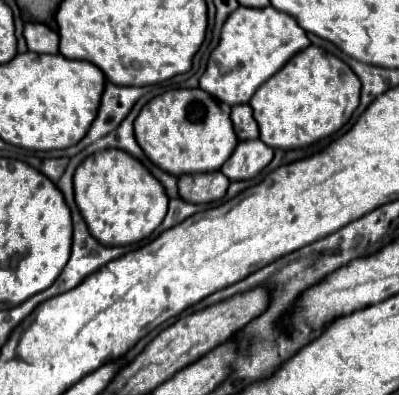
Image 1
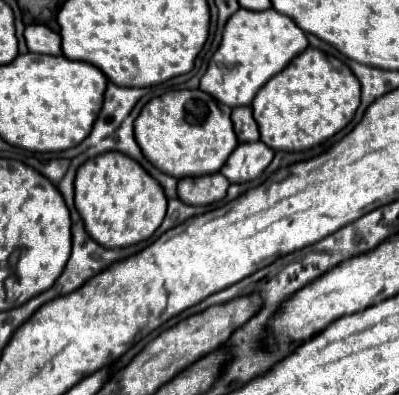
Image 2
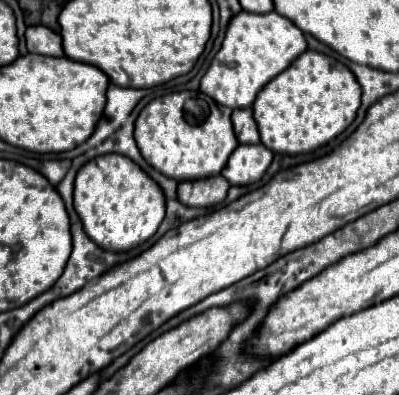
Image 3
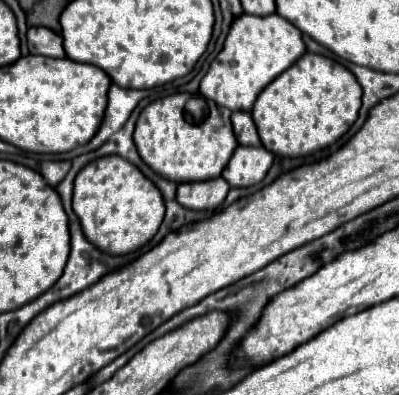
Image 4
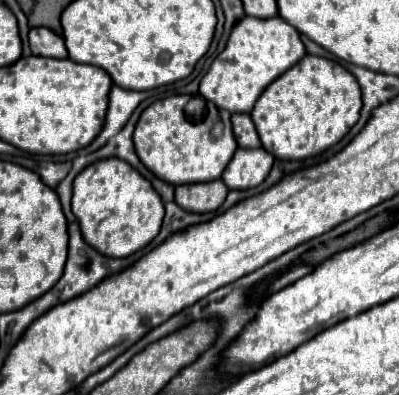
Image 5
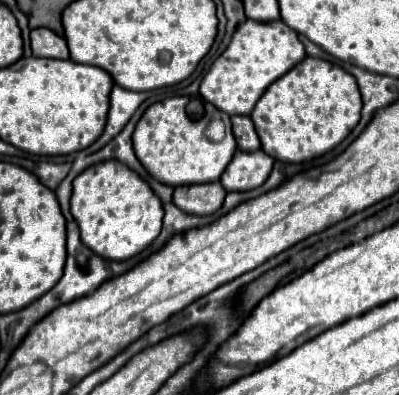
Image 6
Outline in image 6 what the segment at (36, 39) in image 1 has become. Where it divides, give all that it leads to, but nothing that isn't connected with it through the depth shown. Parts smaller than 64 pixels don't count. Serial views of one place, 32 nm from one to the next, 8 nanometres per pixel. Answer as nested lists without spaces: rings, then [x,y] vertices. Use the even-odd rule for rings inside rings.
[[[36,28],[36,30],[32,30],[30,32],[30,46],[32,46],[32,54],[34,56],[60,58],[60,60],[68,58],[66,40],[60,38],[58,34],[54,34],[48,28]]]

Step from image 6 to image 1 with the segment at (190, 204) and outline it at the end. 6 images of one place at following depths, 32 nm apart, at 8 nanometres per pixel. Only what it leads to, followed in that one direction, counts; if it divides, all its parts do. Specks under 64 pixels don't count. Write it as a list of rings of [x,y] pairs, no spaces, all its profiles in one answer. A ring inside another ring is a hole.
[[[220,170],[210,172],[210,174],[208,172],[206,174],[186,174],[178,178],[180,196],[192,204],[218,202],[224,198],[228,186],[230,186],[230,180]]]

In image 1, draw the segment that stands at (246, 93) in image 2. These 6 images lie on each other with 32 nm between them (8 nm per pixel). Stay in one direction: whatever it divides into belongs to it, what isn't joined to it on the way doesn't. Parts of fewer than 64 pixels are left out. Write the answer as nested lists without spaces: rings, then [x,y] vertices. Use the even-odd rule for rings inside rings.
[[[238,6],[220,30],[220,42],[210,54],[208,68],[200,78],[200,88],[230,106],[246,104],[272,74],[308,46],[310,40],[304,28],[300,28],[300,24],[286,12],[280,12],[274,6],[262,10]]]

